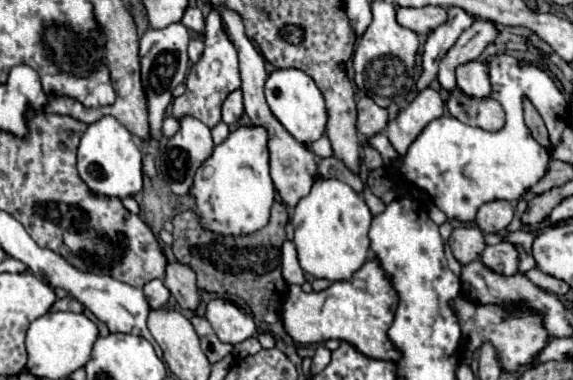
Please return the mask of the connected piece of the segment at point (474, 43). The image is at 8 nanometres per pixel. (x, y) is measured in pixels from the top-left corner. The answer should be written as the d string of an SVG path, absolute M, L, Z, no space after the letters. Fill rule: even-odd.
M476 19L454 43L454 47L444 55L440 61L438 81L446 91L456 89L456 77L454 69L466 61L478 59L480 53L498 37L498 27L494 21L488 19Z

